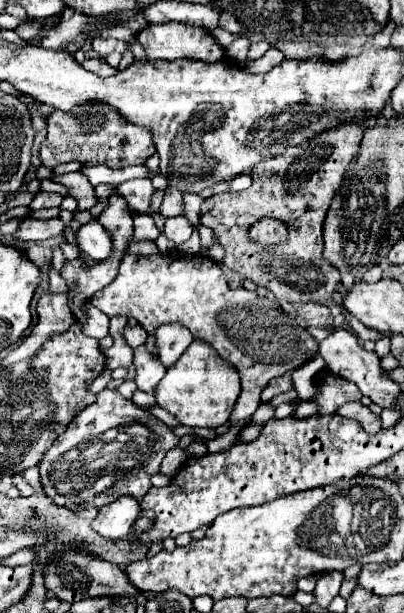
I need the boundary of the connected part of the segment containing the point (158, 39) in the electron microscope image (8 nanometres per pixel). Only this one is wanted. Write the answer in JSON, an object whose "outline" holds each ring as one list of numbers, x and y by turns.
{"outline":[[166,22,160,26,148,26,138,34,138,42,146,50,148,60,178,60,178,58,188,58,188,60,200,60,208,64,216,64,224,60,224,48,218,44,218,40,204,28,198,26,188,26,180,22]]}

